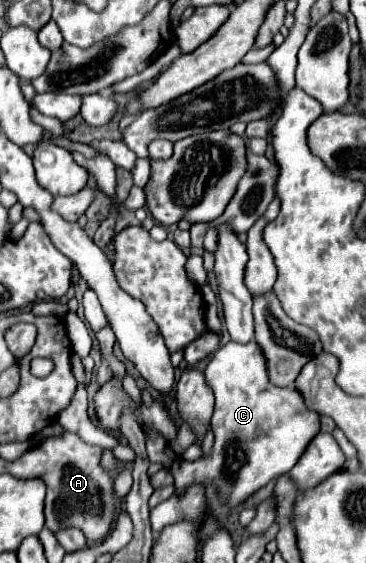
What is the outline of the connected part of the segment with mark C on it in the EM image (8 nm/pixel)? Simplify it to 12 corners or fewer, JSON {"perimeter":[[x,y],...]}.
{"perimeter":[[254,340],[206,366],[214,460],[158,466],[226,518],[298,462],[320,414]]}

